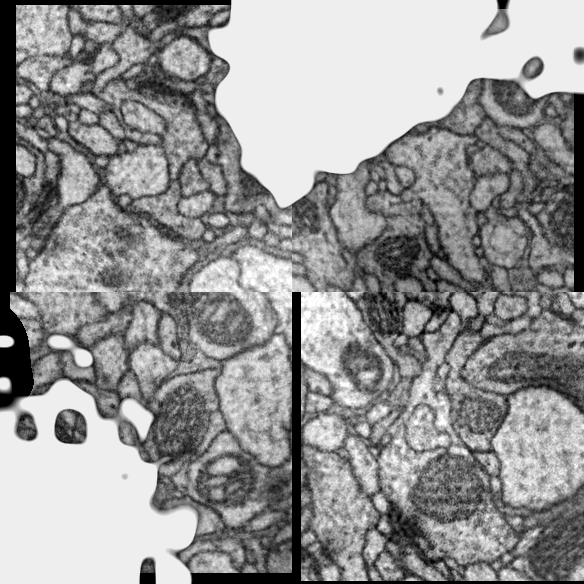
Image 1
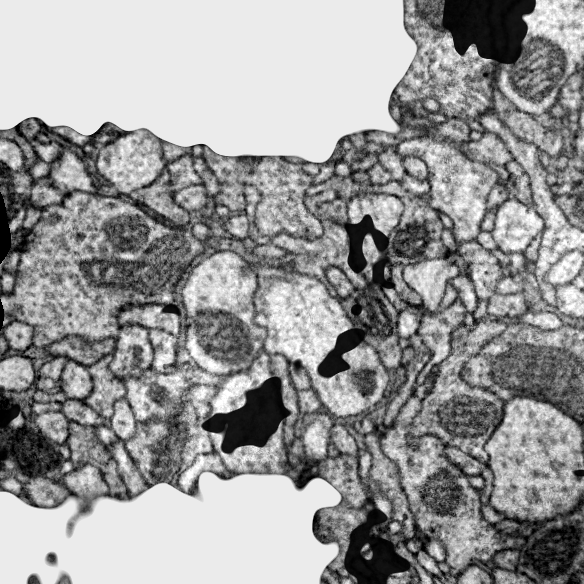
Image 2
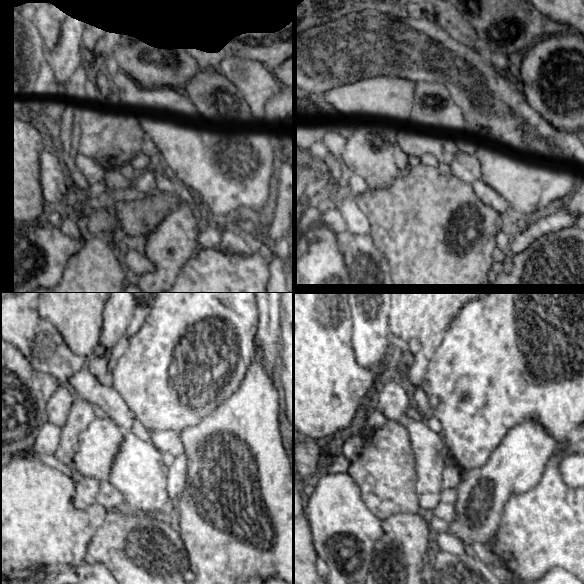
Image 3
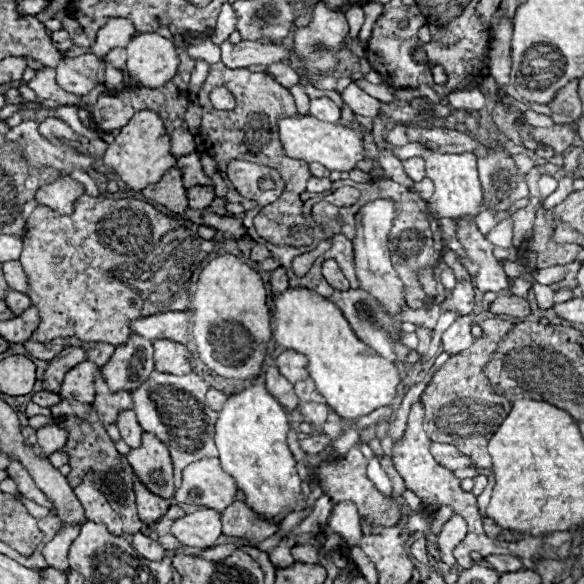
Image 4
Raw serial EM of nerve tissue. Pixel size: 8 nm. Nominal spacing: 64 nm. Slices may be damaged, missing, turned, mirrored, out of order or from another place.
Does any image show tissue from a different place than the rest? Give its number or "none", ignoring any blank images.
3

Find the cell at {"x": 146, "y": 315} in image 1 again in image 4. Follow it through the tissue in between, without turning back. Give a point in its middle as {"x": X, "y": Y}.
{"x": 133, "y": 362}

